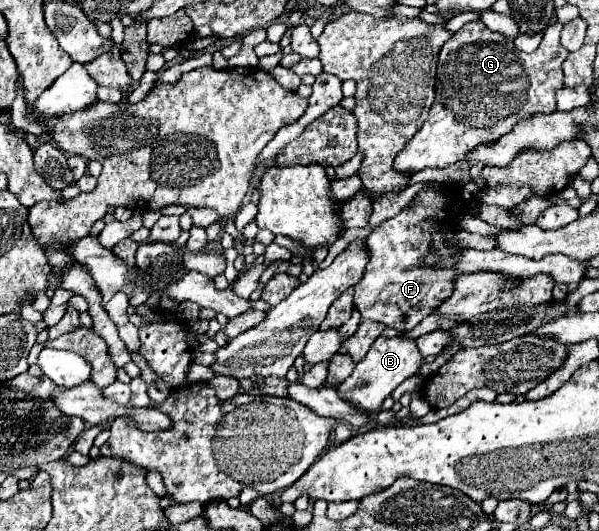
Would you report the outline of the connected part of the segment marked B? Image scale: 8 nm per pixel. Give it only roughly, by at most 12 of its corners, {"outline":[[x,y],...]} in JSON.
{"outline":[[378,338],[338,386],[340,398],[378,414],[414,376],[414,340]]}

